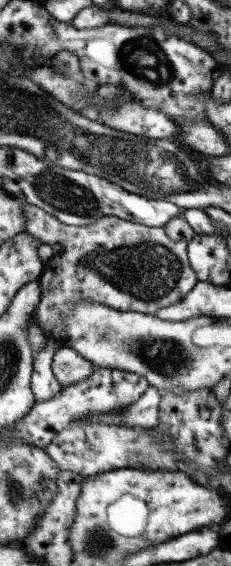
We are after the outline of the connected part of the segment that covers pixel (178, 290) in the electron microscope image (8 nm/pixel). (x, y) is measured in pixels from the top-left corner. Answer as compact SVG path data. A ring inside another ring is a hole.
M21 202L21 209L25 216L24 232L40 240L40 243L62 244L62 251L53 255L44 263L38 278L40 287L40 302L35 308L34 321L42 331L44 344L33 358L33 369L30 377L30 386L36 401L50 400L62 389L51 371L51 358L54 351L67 346L65 331L65 316L71 312L73 304L87 300L103 304L112 310L132 311L152 315L159 308L170 306L197 283L195 272L191 269L187 259L187 243L184 240L174 242L170 240L163 227L149 227L122 220L115 216L100 216L94 222L84 226L70 226L62 224L47 212L31 204Z

